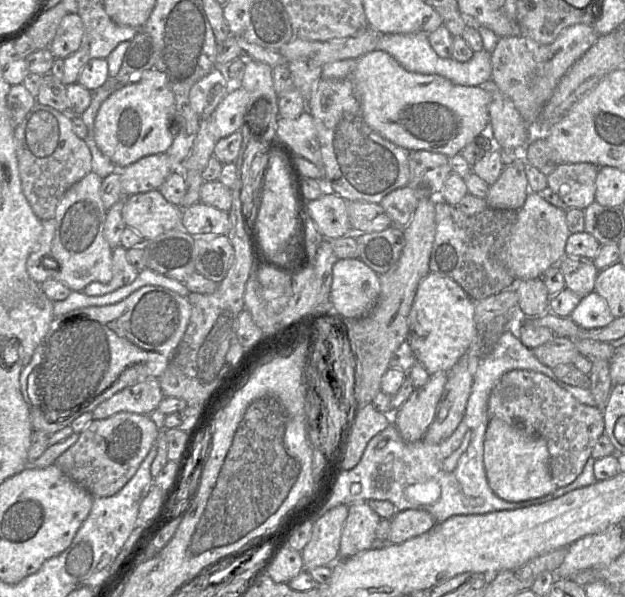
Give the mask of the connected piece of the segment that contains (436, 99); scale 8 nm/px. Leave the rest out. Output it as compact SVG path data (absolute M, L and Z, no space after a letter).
M382 50L359 57L351 79L367 125L409 151L426 150L451 157L489 129L492 95L485 86L458 85L440 75L408 71Z

